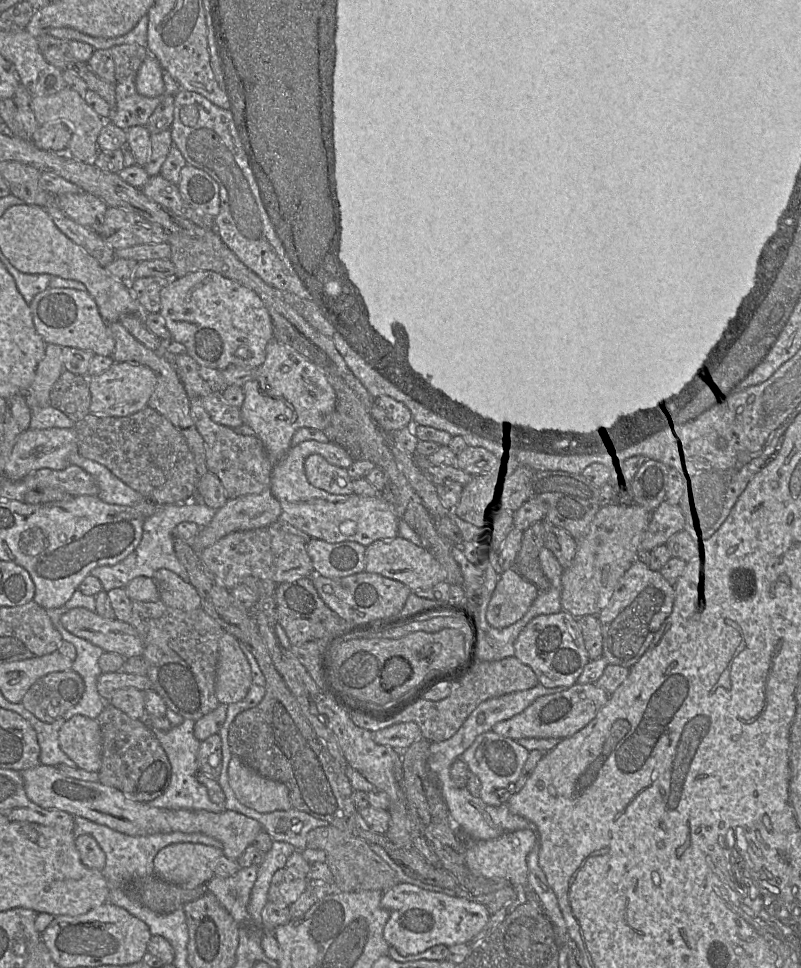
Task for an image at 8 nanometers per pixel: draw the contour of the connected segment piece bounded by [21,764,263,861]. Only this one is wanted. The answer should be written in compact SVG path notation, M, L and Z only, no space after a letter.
M38 765L21 772L26 795L30 801L45 809L57 809L76 817L83 817L95 823L131 836L145 836L156 833L202 833L219 840L224 855L234 861L252 845L262 825L253 818L235 811L219 813L206 810L171 810L151 807L147 802L132 800L120 790L98 781L84 781L65 776L57 767Z

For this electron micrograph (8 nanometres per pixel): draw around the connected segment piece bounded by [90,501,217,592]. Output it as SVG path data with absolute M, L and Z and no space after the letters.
M189 501L184 504L158 504L155 512L145 519L142 538L135 550L120 562L98 566L92 569L90 574L101 581L103 590L107 592L113 588L125 588L137 576L153 578L155 572L161 568L169 569L183 580L189 581L187 570L175 554L175 527L184 521L195 522L200 528L205 527L211 522L216 511L199 501Z

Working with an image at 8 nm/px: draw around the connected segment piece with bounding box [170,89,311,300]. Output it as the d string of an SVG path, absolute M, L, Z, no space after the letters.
M180 89L174 95L174 111L170 131L173 145L179 149L186 163L205 171L219 186L220 210L214 218L214 229L224 244L247 268L269 286L280 293L291 293L302 299L311 300L309 293L293 270L263 206L257 182L240 142L230 109L216 106L199 93Z

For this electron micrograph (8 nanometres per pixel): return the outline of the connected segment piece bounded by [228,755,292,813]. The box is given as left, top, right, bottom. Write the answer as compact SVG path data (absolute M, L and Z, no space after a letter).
M233 755L228 765L228 781L238 801L259 813L292 808L288 788L283 783L262 777Z

